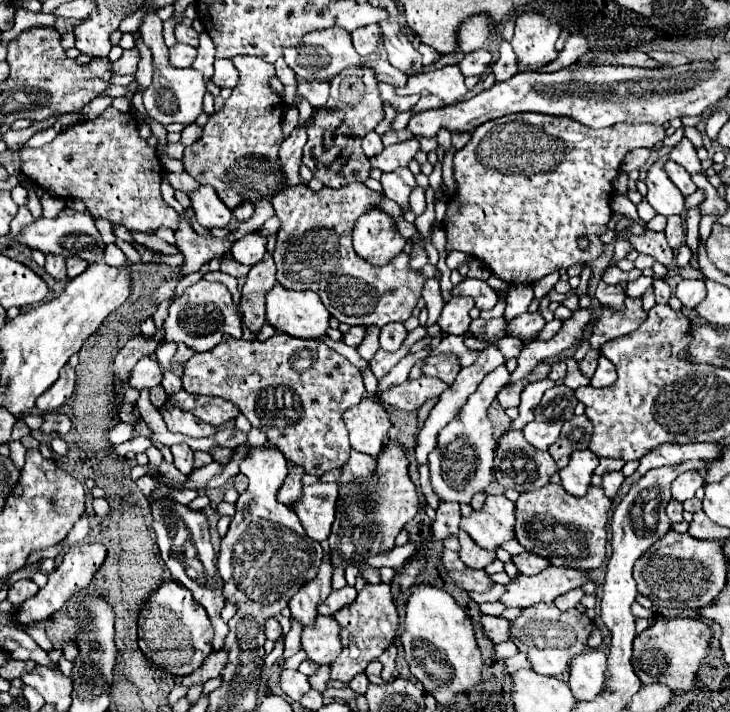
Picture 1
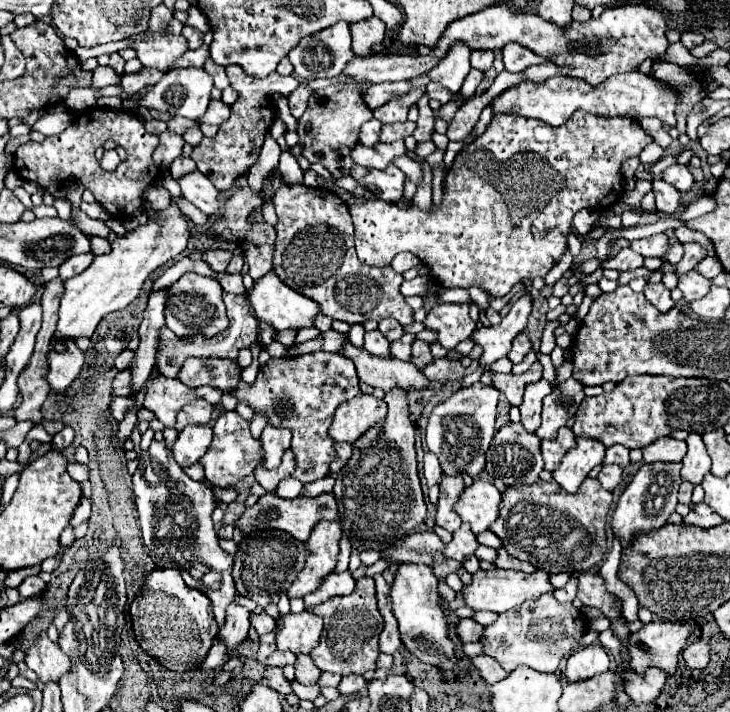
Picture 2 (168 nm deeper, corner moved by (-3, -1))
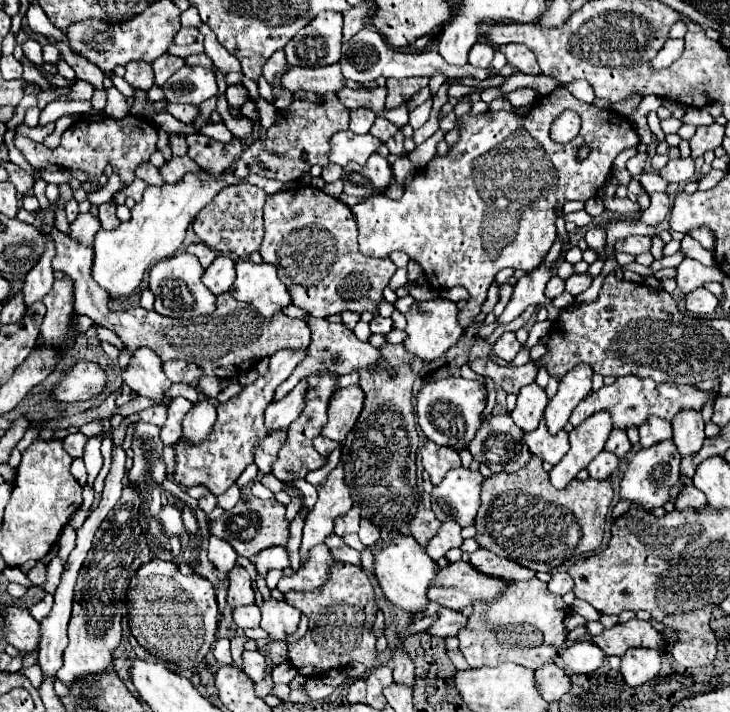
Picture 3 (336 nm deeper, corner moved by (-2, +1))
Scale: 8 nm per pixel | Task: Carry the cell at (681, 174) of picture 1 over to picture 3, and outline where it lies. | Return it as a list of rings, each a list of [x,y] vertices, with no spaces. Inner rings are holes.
[[[672,159],[666,163],[666,167],[660,169],[660,177],[668,183],[688,183],[694,177],[694,161],[688,159]]]

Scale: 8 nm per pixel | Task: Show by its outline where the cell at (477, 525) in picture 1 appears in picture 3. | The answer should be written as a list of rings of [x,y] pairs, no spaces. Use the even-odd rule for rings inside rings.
[[[450,469],[440,485],[436,485],[430,493],[432,511],[440,521],[454,519],[458,525],[468,527],[474,523],[478,505],[480,505],[480,489],[484,477],[474,469]]]

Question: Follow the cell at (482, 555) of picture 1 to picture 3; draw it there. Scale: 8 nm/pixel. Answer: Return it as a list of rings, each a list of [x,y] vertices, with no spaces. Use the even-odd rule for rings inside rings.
[[[446,521],[440,525],[438,533],[426,543],[426,553],[436,561],[440,557],[444,557],[444,553],[452,547],[460,547],[462,545],[462,537],[460,537],[460,525],[456,521]]]

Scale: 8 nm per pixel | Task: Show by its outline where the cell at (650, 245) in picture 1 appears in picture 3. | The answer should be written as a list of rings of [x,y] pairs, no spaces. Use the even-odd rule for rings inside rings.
[[[626,237],[626,239],[618,239],[616,241],[616,251],[624,251],[624,253],[630,253],[630,255],[640,255],[640,253],[646,253],[650,251],[650,245],[652,245],[652,239],[650,237]]]

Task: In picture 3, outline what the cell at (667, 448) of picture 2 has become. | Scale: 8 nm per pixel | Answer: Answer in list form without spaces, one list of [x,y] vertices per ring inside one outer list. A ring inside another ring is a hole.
[[[650,417],[646,425],[640,425],[640,445],[650,447],[664,439],[672,439],[672,427],[668,421],[662,421],[660,417]]]

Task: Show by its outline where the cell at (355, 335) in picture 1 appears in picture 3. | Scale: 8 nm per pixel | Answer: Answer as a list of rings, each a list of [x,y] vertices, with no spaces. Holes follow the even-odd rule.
[[[292,349],[278,351],[274,357],[270,357],[270,369],[264,377],[258,377],[252,385],[244,387],[236,397],[218,405],[218,419],[206,441],[190,445],[186,439],[180,439],[174,445],[176,449],[174,481],[184,487],[204,485],[214,495],[222,495],[230,485],[234,485],[236,479],[242,475],[242,471],[254,461],[252,453],[254,443],[266,437],[268,433],[264,427],[264,409],[272,403],[276,387],[288,379],[288,375],[304,359],[304,355],[306,351],[292,351]]]

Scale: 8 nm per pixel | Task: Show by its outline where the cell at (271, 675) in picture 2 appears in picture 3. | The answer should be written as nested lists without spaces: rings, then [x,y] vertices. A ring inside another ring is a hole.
[[[242,651],[242,671],[254,681],[260,683],[266,671],[266,661],[258,651]]]

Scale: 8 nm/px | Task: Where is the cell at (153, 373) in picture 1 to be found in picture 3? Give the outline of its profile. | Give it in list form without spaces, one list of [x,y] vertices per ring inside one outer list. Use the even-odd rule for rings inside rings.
[[[80,361],[74,365],[74,369],[70,369],[70,373],[64,379],[60,379],[54,385],[50,399],[54,399],[54,401],[86,401],[86,399],[102,393],[106,383],[108,383],[106,371],[100,365]]]

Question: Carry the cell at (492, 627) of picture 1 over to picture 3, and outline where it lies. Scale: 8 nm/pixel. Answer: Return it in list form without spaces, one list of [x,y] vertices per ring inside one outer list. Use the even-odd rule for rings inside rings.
[[[442,607],[436,615],[438,619],[426,629],[426,633],[434,637],[456,637],[456,633],[466,625],[466,617],[458,611]]]

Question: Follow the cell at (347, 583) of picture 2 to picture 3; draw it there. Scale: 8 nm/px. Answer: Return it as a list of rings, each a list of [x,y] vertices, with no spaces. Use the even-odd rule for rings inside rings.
[[[324,543],[314,545],[314,549],[310,549],[310,557],[306,559],[306,563],[302,563],[296,573],[282,577],[278,583],[278,589],[282,593],[286,593],[290,589],[294,589],[294,591],[318,589],[328,579],[330,561],[332,561],[330,549]]]

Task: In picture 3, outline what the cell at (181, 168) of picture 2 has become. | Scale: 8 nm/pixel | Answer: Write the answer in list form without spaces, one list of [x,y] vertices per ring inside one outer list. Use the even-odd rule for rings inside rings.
[[[172,133],[170,135],[170,149],[174,155],[186,155],[188,145],[186,145],[186,135],[180,133]]]

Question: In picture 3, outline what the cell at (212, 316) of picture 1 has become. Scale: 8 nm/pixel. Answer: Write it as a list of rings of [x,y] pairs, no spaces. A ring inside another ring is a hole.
[[[178,253],[166,261],[158,261],[150,269],[150,283],[148,283],[148,289],[154,293],[154,311],[166,317],[184,317],[184,319],[190,319],[202,313],[212,313],[216,297],[200,281],[202,273],[204,269],[198,257],[190,253]]]

